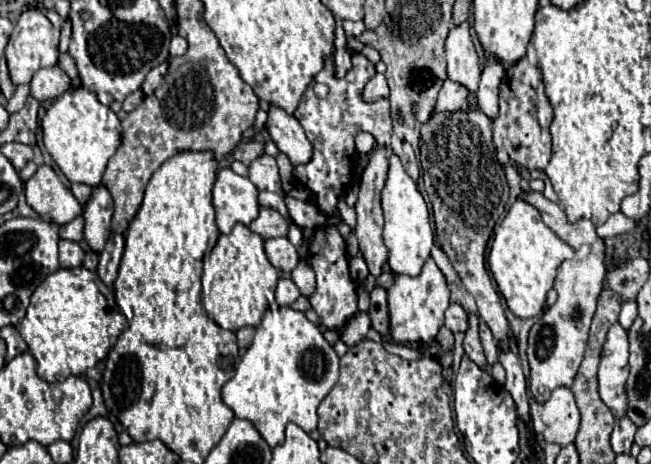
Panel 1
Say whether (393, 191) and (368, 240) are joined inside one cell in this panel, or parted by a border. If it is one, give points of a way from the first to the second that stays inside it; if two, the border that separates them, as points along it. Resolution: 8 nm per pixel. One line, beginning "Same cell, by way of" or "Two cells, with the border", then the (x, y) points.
Two cells, with the border (387, 261), (388, 249), (382, 236), (384, 217), (382, 216), (381, 207), (381, 189), (382, 186), (385, 186), (386, 170), (388, 170), (389, 164)

